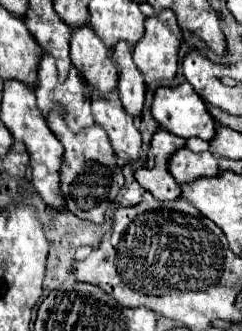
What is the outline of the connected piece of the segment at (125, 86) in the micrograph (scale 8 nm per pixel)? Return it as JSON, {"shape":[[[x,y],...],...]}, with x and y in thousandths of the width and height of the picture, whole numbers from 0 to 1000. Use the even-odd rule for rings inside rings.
{"shape":[[[483,130],[483,142],[459,160],[459,178],[475,184],[483,208],[492,208],[492,293],[500,311],[517,323],[517,335],[550,353],[574,353],[591,335],[591,311],[599,311],[599,245],[574,227],[574,208],[558,202],[558,190],[541,184],[541,154],[525,142],[525,130]]]}

